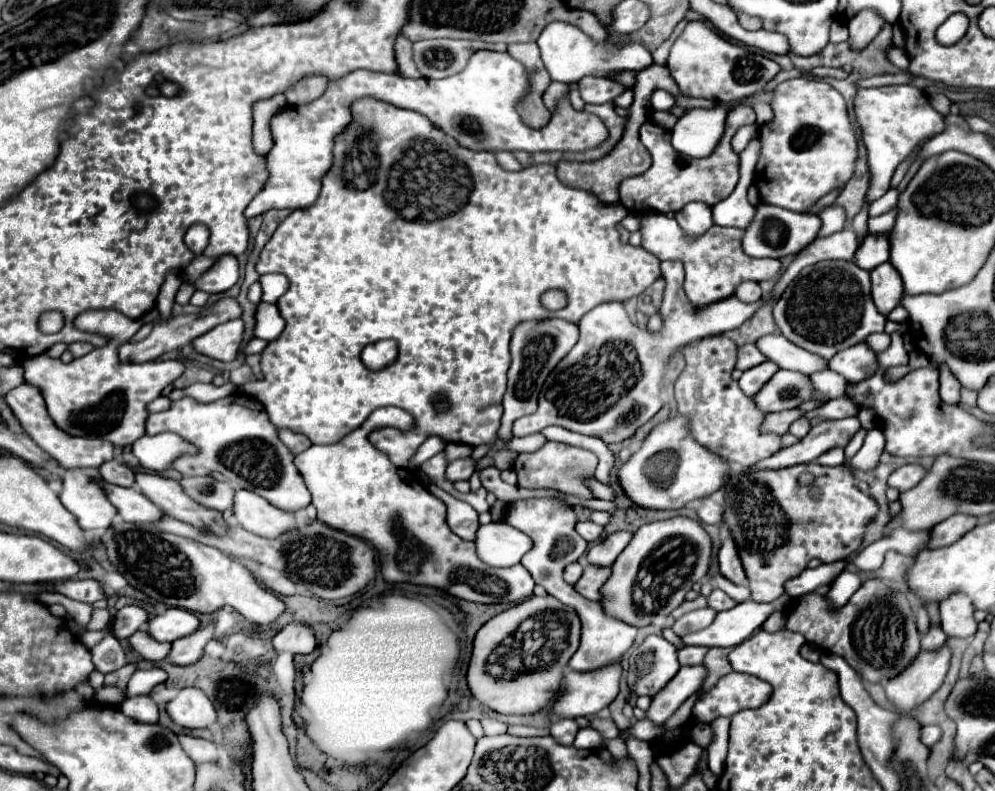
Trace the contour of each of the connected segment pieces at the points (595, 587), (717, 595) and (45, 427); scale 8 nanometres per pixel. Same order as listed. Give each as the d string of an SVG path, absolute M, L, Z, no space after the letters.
M584 566L584 574L574 584L574 590L588 600L598 600L600 598L600 586L606 582L608 576L610 576L610 568Z
M712 590L712 594L708 596L708 606L712 608L712 610L716 610L716 612L722 612L722 610L730 610L730 608L734 608L736 606L736 600L734 598L730 598L730 596L726 596L722 590Z
M22 384L14 390L10 390L6 394L6 402L12 408L12 412L16 414L16 418L20 420L24 432L46 452L50 452L50 456L54 456L54 460L62 466L62 468L86 468L86 466L94 466L98 468L100 464L114 460L114 446L106 444L104 440L82 440L76 436L68 436L66 432L62 432L60 428L56 428L56 424L50 420L48 412L46 412L46 404L42 398L40 388L32 386L32 384Z

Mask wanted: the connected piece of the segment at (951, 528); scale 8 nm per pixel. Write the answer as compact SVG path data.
M950 516L946 518L944 522L936 524L932 530L930 530L930 540L926 542L926 550L936 550L936 548L942 548L942 546L950 546L954 544L956 540L960 540L968 530L972 530L974 526L978 524L978 518L976 516Z

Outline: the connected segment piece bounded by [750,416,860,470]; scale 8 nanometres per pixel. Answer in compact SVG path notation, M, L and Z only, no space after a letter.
M856 416L852 418L842 418L842 420L828 420L820 422L810 428L810 432L796 444L780 448L776 454L756 462L750 466L752 470L780 470L796 464L806 464L814 462L820 454L834 446L846 446L850 436L860 430L860 422Z

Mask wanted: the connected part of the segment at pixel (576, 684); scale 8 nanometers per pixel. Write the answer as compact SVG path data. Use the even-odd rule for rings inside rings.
M606 664L590 672L566 674L564 694L552 708L556 718L576 718L590 716L606 708L618 694L618 682L622 676L622 664Z

